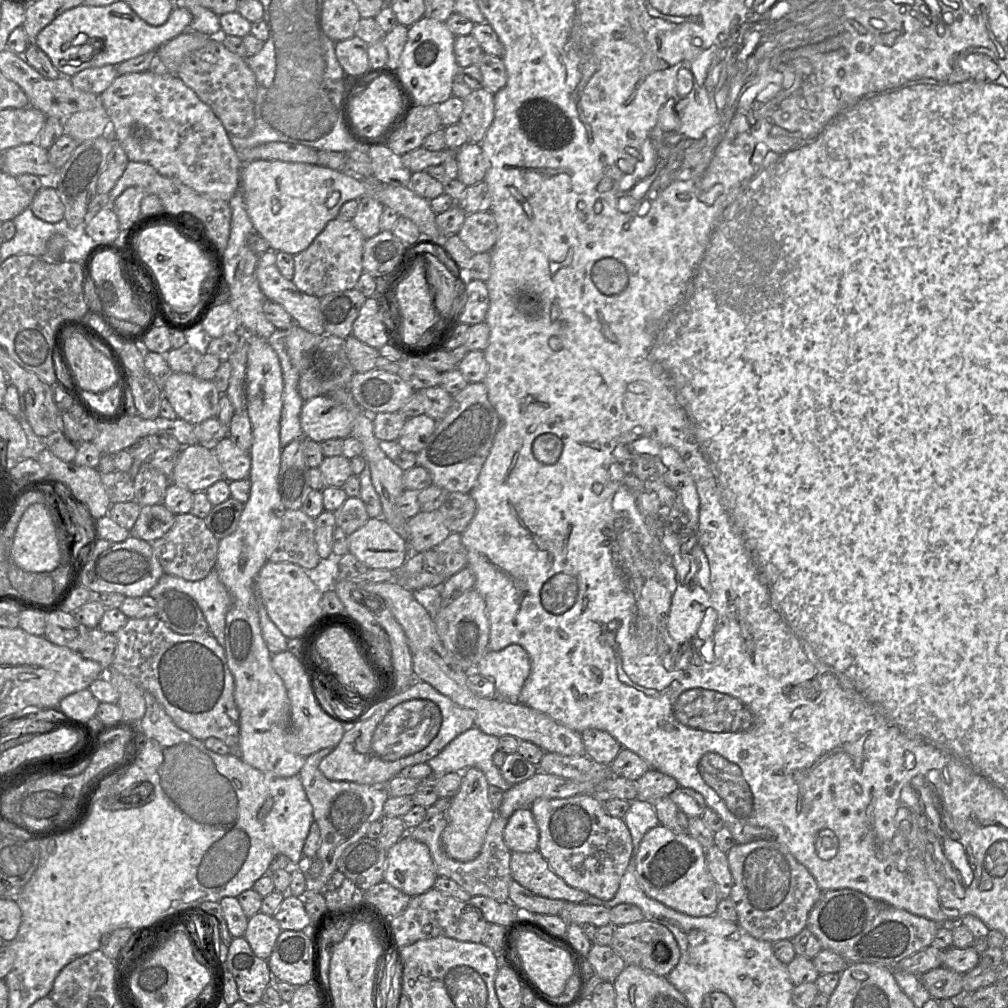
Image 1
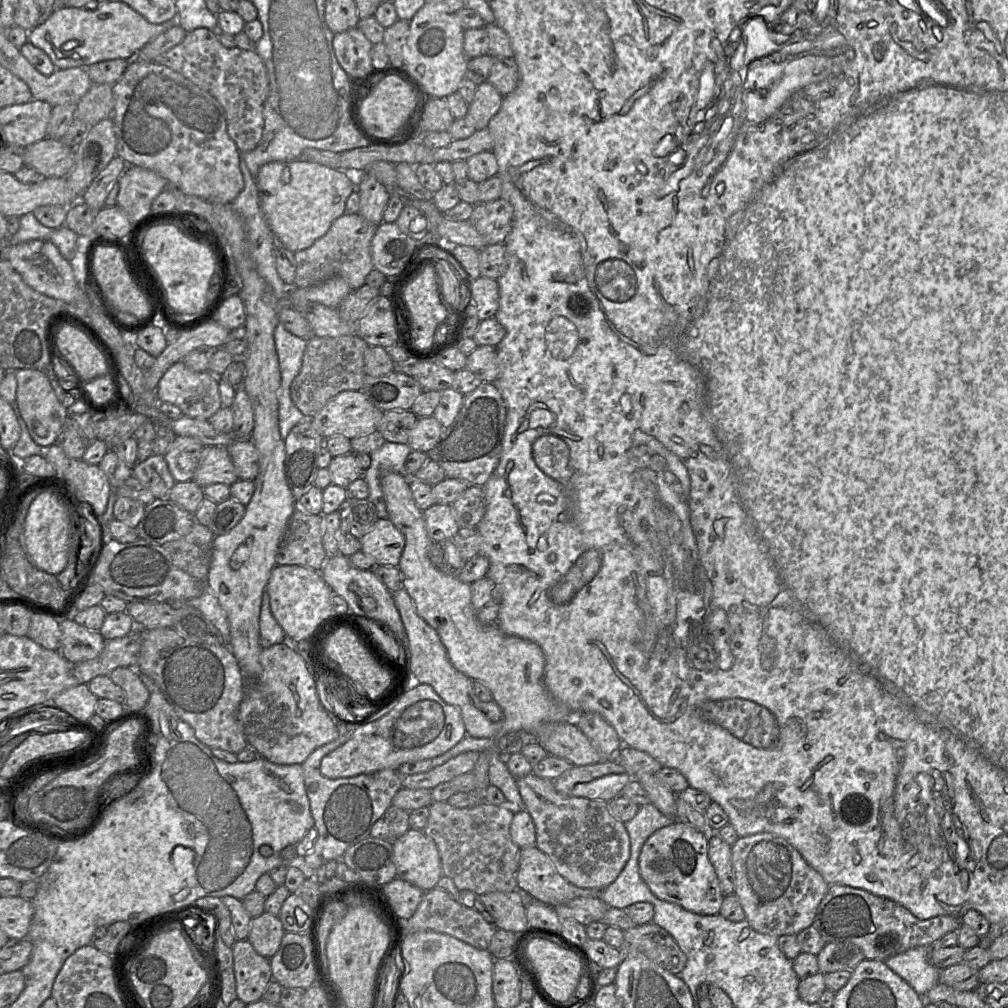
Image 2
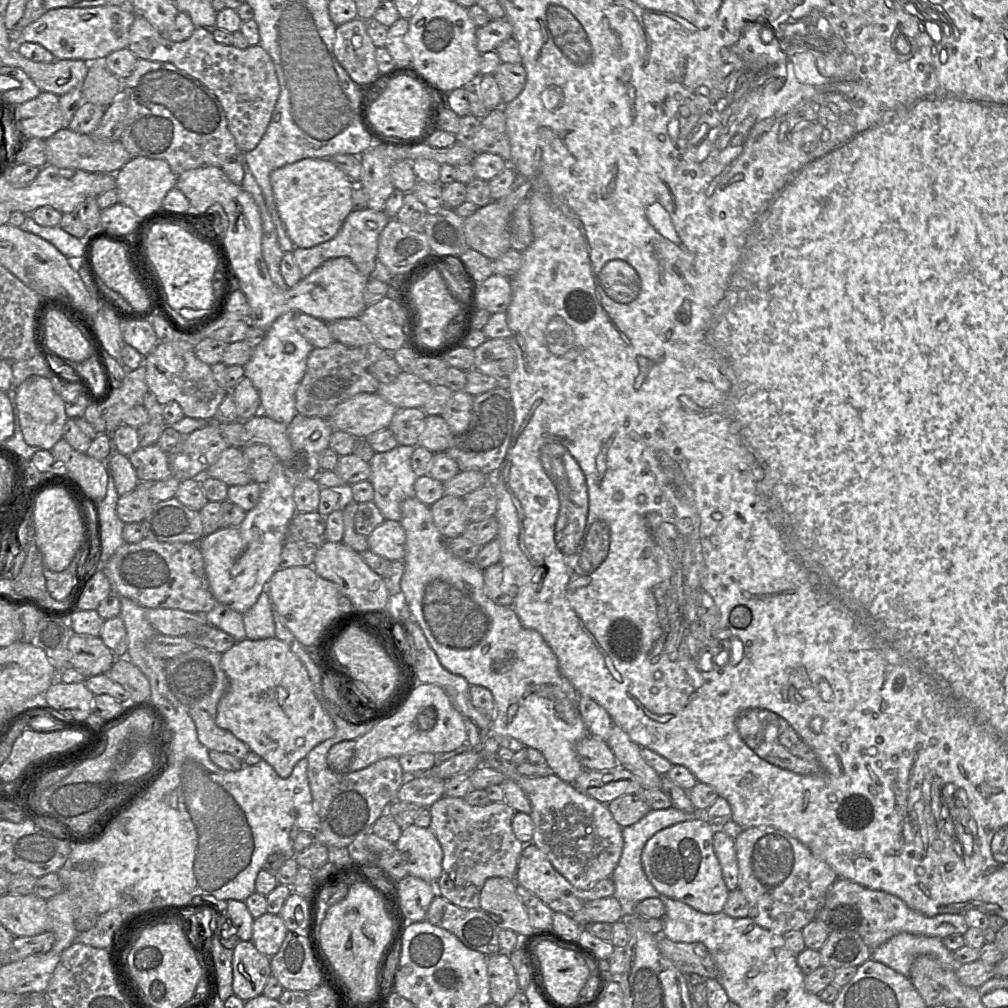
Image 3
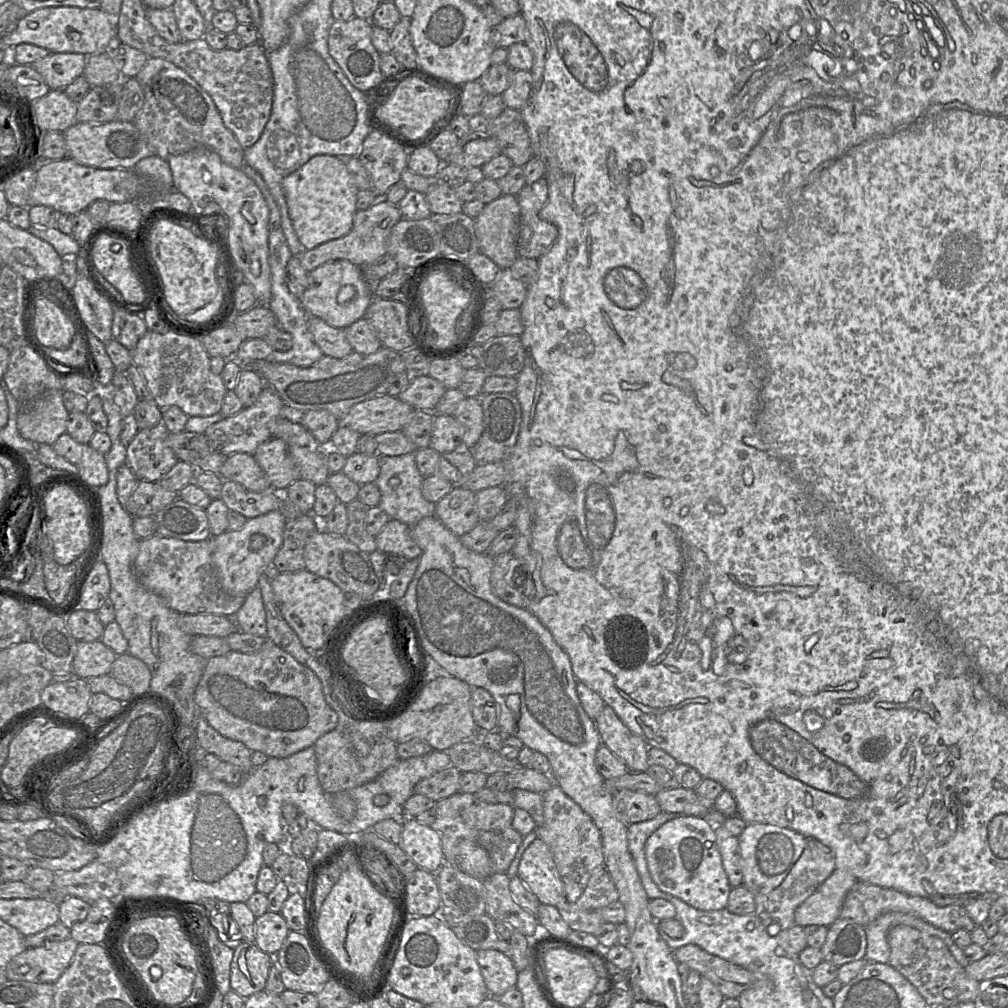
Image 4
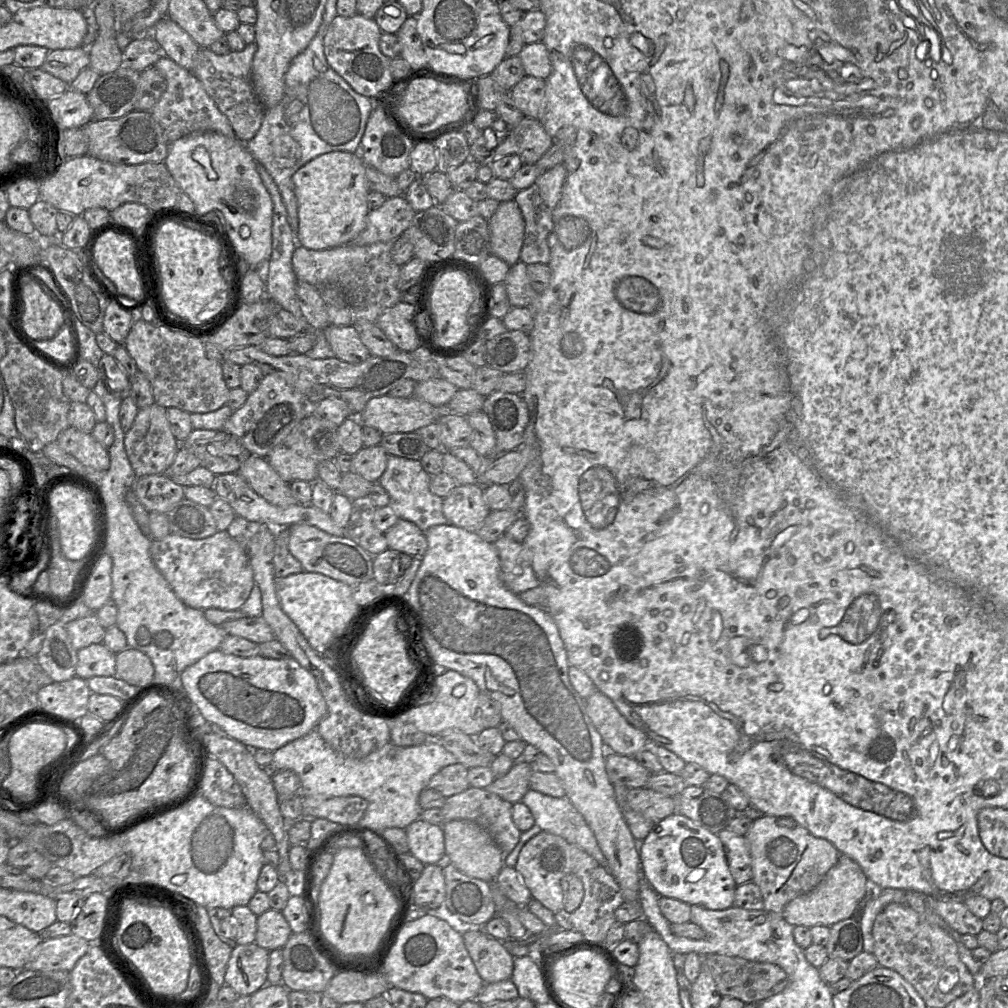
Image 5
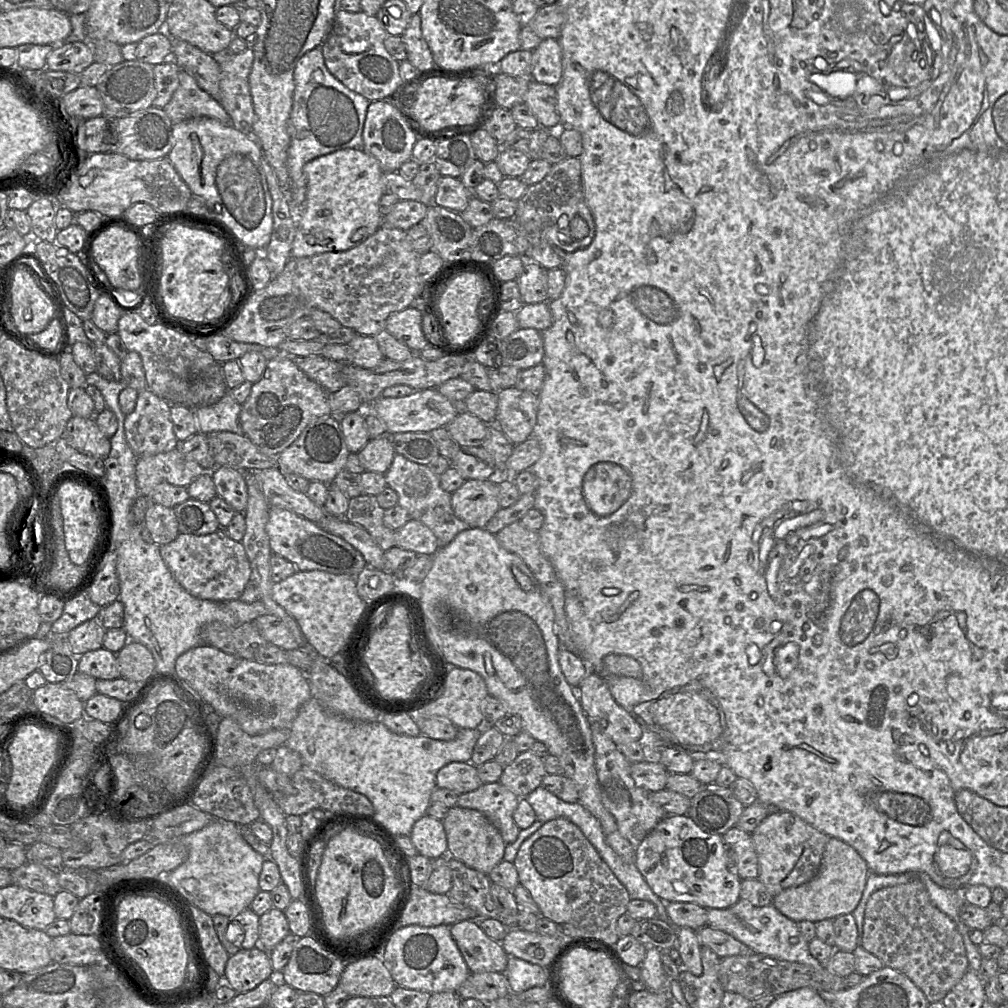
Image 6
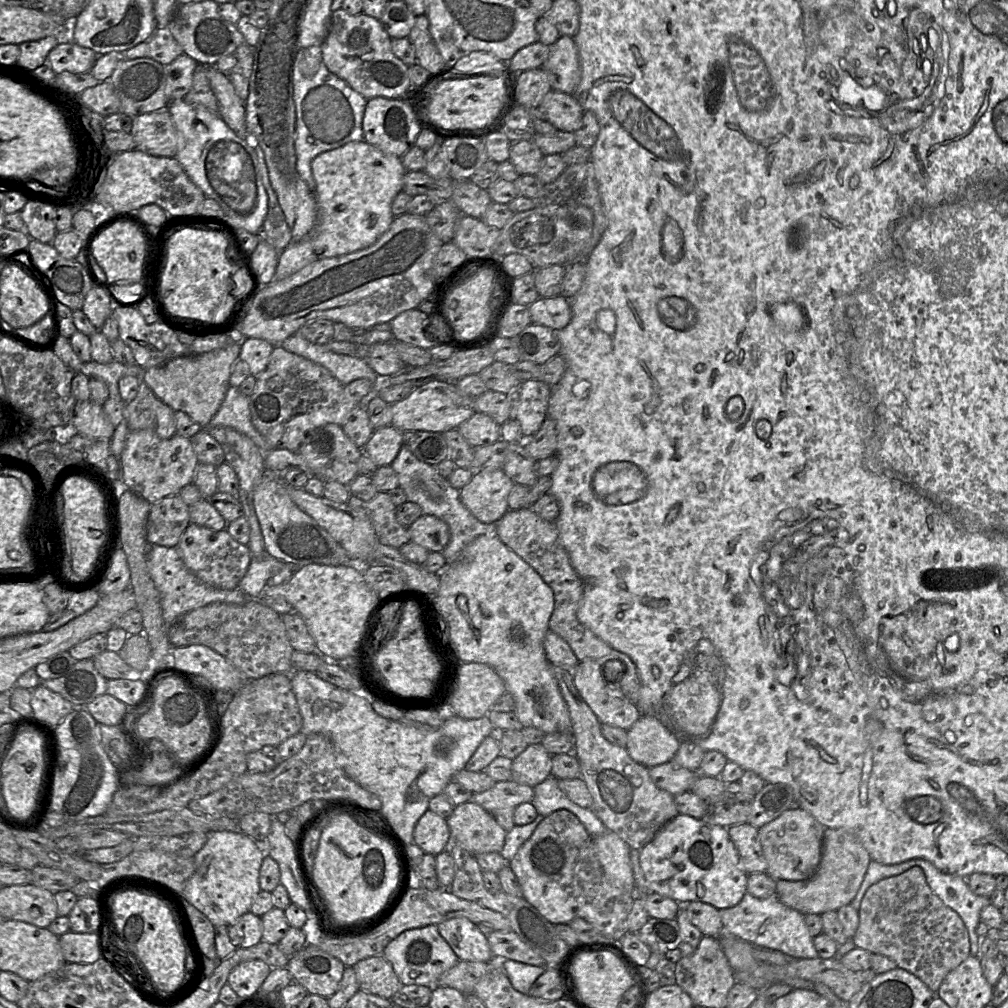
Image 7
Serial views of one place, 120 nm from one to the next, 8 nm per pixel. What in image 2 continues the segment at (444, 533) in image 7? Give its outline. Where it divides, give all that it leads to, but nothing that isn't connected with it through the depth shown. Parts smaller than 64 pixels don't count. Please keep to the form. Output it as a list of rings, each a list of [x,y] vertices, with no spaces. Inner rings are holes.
[[[389,518],[377,519],[372,528],[362,538],[361,551],[372,556],[380,565],[397,566],[405,547],[405,537]]]

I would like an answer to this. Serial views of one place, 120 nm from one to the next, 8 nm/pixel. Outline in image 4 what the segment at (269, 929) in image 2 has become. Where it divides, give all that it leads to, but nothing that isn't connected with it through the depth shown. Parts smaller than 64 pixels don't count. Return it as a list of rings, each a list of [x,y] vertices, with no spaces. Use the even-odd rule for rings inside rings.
[[[267,911],[255,920],[255,944],[269,955],[276,955],[290,932],[280,912]]]

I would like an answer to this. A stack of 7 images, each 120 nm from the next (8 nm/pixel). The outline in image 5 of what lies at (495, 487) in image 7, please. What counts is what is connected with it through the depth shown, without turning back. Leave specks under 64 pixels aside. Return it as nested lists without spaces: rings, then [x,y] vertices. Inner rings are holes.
[[[480,484],[457,485],[444,497],[442,510],[450,524],[470,532],[478,531],[490,513]]]

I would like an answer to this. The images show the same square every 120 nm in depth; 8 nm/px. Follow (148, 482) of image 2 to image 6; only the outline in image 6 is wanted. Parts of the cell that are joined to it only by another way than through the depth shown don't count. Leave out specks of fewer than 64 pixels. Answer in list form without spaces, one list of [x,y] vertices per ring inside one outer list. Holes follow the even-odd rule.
[[[150,389],[139,392],[135,409],[125,417],[126,440],[139,456],[156,455],[171,451],[179,446],[171,420],[171,404],[153,393]]]

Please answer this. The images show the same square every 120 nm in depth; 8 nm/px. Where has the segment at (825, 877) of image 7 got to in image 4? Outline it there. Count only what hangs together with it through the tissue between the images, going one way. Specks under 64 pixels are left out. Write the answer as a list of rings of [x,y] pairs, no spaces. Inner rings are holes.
[[[836,868],[832,874],[795,910],[794,925],[829,927],[839,918],[845,896],[857,882],[846,870]]]

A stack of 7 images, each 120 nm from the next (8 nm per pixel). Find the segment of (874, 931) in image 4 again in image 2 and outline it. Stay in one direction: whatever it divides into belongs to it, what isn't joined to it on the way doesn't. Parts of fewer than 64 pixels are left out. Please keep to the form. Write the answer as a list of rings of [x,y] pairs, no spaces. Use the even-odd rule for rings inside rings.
[[[919,946],[886,959],[885,964],[904,979],[925,1000],[927,992],[939,982],[940,969],[929,961],[932,946]]]

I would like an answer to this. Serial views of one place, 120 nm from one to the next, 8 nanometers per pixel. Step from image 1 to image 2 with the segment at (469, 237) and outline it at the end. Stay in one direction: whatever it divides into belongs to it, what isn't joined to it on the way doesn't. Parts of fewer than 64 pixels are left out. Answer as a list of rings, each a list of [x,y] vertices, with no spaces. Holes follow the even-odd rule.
[[[502,197],[474,206],[469,221],[483,236],[486,245],[504,243],[513,221],[513,206]]]

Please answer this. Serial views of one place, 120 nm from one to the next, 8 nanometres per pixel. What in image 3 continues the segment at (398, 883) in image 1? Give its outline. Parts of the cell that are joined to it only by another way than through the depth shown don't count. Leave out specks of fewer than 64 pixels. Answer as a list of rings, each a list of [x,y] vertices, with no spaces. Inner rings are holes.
[[[409,825],[395,843],[405,861],[408,875],[435,883],[443,872],[443,851],[428,828]]]

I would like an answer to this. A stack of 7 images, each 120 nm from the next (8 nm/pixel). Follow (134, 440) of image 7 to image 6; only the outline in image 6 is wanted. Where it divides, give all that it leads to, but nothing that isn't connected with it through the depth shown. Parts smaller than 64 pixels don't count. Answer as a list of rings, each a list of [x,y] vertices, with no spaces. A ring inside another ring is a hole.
[[[179,446],[156,455],[139,456],[136,463],[136,481],[140,495],[148,496],[160,483],[188,487],[206,470],[197,462],[187,460]]]

